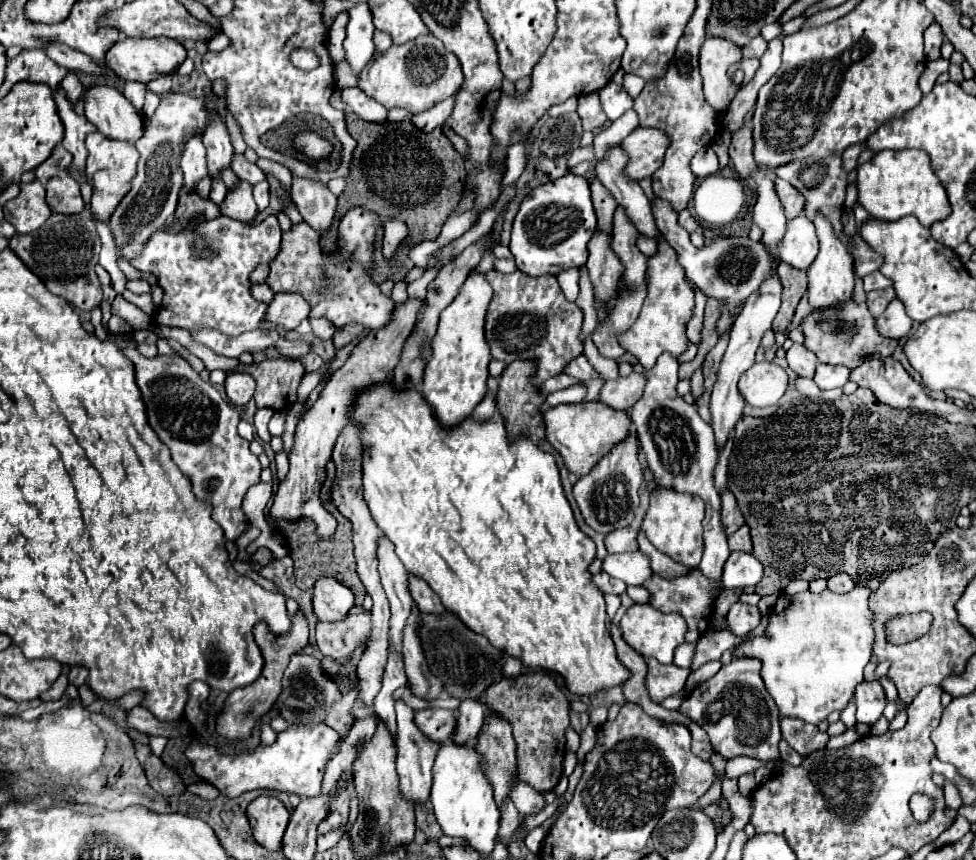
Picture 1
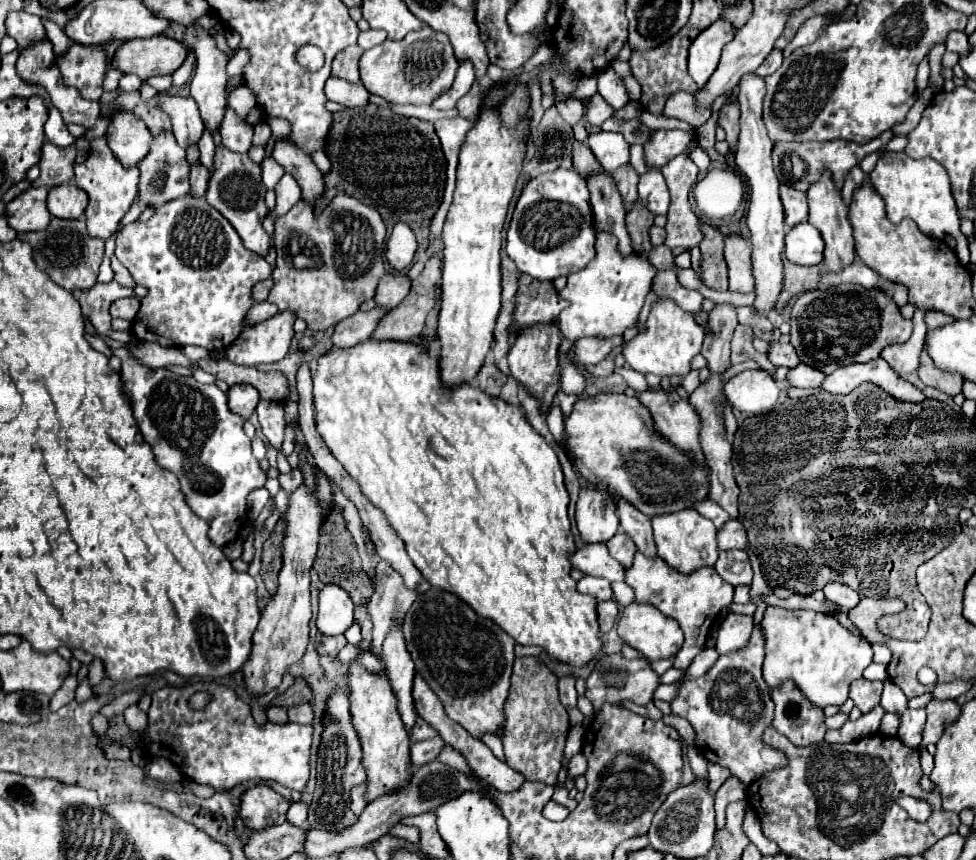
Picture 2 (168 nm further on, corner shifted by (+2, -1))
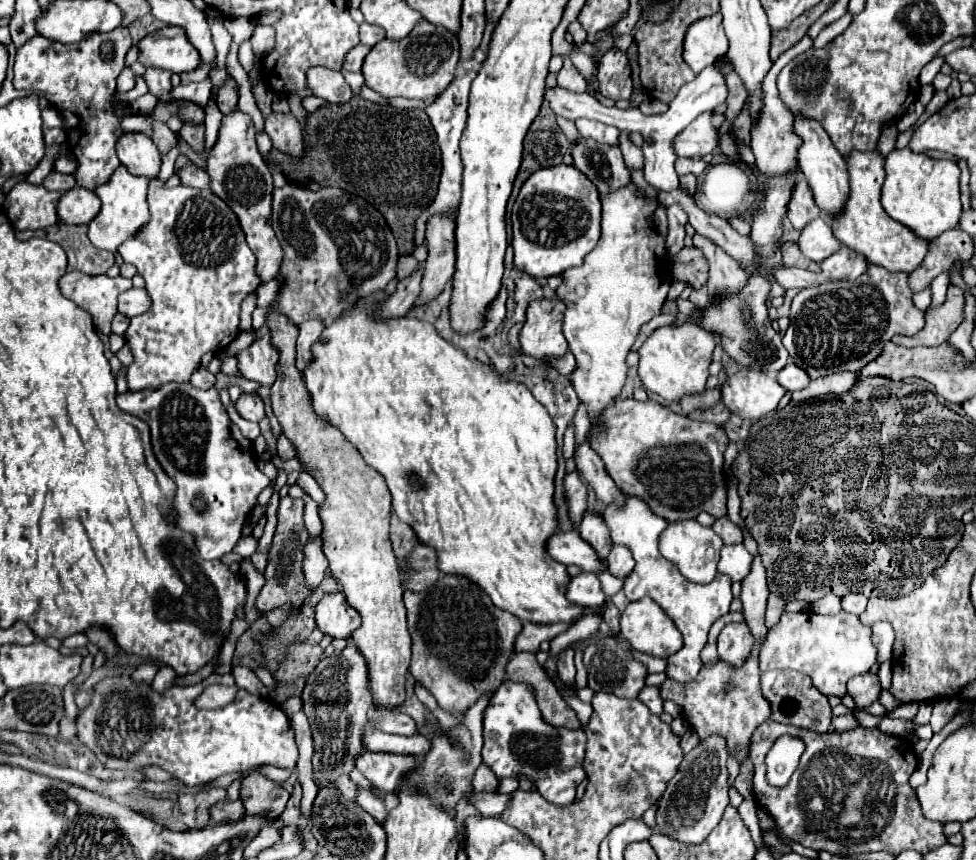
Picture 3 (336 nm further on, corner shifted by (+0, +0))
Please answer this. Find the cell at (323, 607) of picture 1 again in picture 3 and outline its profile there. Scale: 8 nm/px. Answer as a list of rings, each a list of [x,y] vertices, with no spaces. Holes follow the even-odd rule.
[[[332,593],[316,605],[316,627],[332,639],[348,639],[360,627],[360,617],[342,593]]]

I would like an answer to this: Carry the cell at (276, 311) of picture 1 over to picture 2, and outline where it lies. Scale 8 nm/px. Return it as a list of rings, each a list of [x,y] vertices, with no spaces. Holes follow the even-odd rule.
[[[292,310],[276,312],[272,318],[248,326],[232,346],[226,350],[226,358],[236,364],[256,366],[282,360],[290,348],[294,336],[296,314]]]

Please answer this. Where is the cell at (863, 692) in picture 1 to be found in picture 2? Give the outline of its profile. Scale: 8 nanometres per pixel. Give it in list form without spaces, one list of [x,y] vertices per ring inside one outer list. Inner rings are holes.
[[[856,680],[850,686],[850,698],[854,700],[854,706],[860,708],[862,714],[870,712],[874,706],[880,704],[880,694],[882,694],[882,682],[878,680]]]

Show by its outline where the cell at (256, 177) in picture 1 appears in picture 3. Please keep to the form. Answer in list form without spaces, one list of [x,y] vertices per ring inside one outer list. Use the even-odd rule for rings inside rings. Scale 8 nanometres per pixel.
[[[228,79],[220,89],[218,89],[218,107],[222,113],[230,113],[234,105],[238,105],[238,91],[236,91],[236,81]]]

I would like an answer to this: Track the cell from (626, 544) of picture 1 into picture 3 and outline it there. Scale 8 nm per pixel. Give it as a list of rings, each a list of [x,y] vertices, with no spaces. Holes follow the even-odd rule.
[[[614,545],[612,547],[606,563],[608,563],[608,571],[614,577],[618,577],[618,579],[626,579],[632,573],[632,569],[634,569],[632,553],[626,547],[622,547],[622,545]]]

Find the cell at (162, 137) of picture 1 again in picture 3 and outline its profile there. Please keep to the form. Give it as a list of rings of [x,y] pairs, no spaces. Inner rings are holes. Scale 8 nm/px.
[[[188,165],[180,171],[180,179],[184,185],[190,185],[194,189],[206,189],[210,185],[210,175],[206,173],[206,169],[196,167],[196,165]]]

